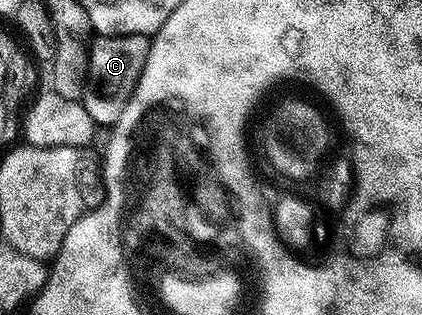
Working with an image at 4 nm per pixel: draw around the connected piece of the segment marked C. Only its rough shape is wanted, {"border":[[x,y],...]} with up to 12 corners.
{"border":[[98,35],[83,97],[112,126],[137,89],[150,37]]}

